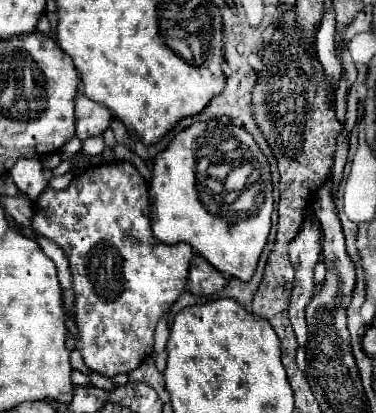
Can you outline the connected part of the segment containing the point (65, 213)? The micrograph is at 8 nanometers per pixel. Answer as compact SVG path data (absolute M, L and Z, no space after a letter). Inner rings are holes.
M111 162L87 168L83 174L75 176L65 190L53 190L47 186L33 202L31 228L59 244L69 260L75 292L75 348L81 352L87 368L103 376L127 374L151 356L155 326L187 284L193 248L185 242L169 246L153 236L147 190L147 182L131 162Z

